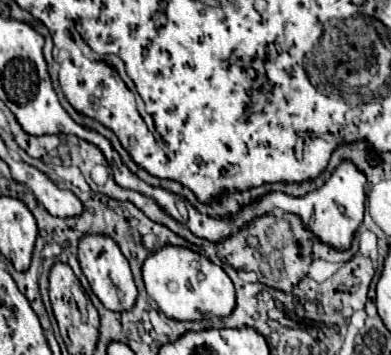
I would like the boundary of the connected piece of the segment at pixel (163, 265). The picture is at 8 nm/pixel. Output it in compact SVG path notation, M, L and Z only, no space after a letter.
M163 247L151 253L143 263L143 281L159 311L175 321L229 317L235 309L235 287L227 273L207 257L185 247Z

